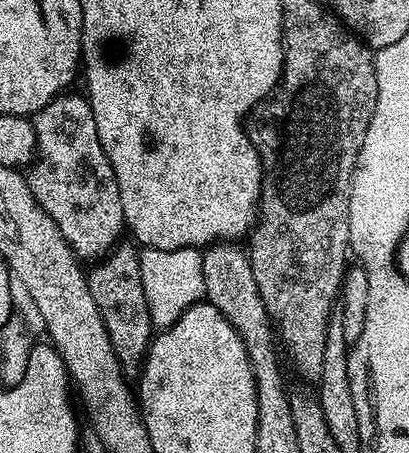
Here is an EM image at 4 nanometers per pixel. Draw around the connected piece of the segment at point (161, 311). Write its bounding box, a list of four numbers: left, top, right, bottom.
[139,246,206,328]

